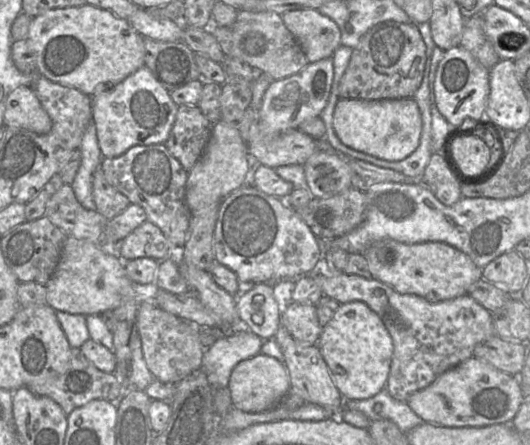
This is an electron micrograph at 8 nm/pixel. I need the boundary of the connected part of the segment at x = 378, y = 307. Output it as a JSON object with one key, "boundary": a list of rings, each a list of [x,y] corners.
{"boundary":[[[313,272],[324,296],[339,304],[366,303],[382,320],[393,342],[386,383],[390,395],[406,402],[415,392],[431,385],[441,374],[473,356],[475,346],[494,335],[491,313],[468,294],[429,302],[414,294],[400,294],[387,284],[343,272]]]}

